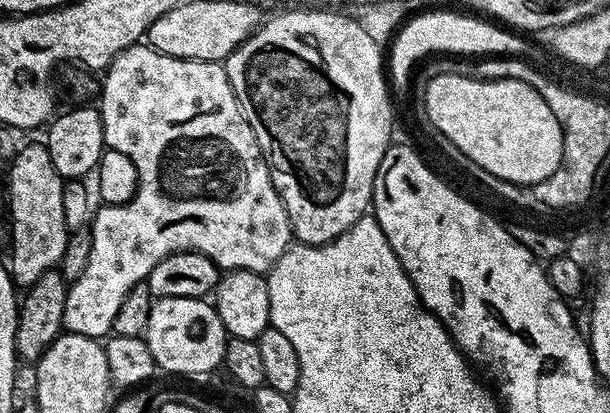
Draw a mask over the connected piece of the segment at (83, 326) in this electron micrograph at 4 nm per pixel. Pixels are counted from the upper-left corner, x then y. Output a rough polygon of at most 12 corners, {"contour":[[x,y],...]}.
{"contour":[[147,45],[98,91],[136,196],[93,214],[63,326],[98,340],[167,255],[294,239],[223,62]]}

